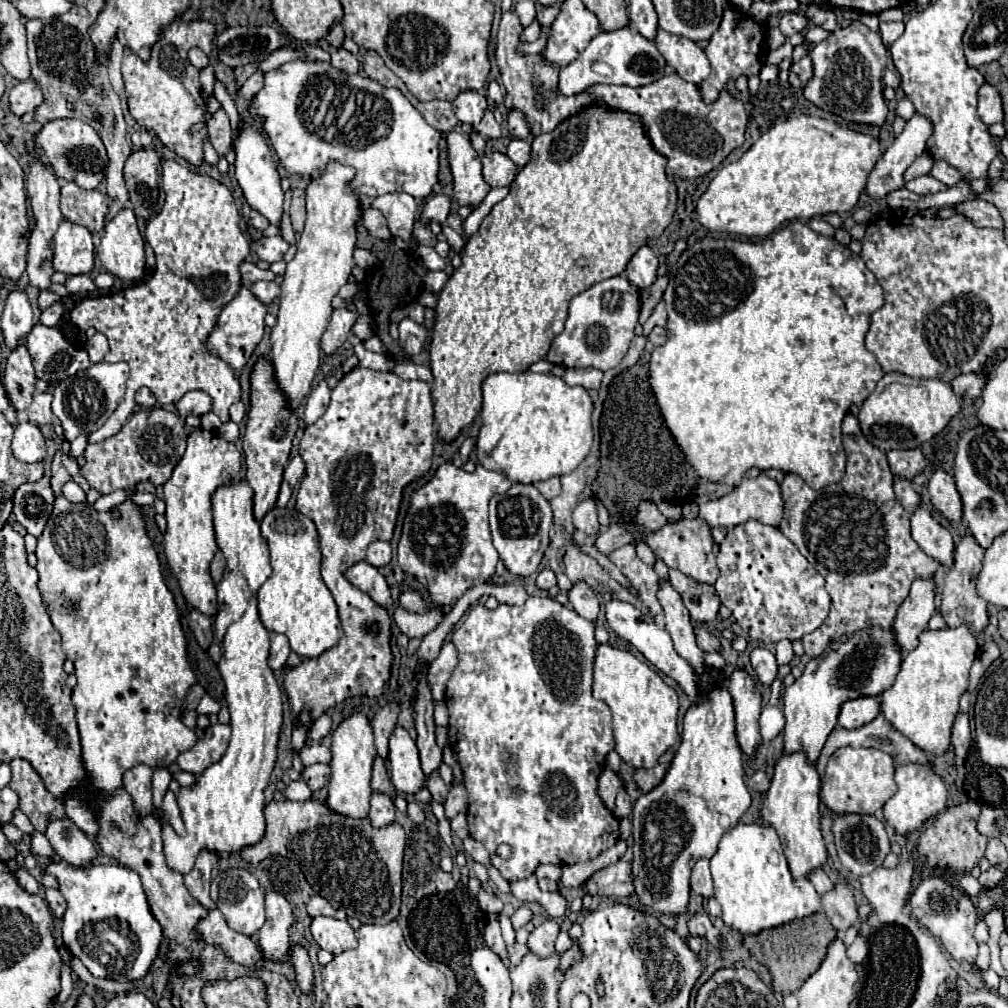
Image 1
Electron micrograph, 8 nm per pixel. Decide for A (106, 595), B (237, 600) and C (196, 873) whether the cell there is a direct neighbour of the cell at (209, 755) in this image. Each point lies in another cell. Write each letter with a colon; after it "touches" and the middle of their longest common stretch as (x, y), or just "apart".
A: touches (185, 750)
B: touches (223, 754)
C: apart

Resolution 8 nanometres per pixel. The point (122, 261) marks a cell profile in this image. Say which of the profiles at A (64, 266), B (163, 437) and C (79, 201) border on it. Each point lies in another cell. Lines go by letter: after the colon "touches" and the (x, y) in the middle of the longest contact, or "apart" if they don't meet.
A: touches (94, 251)
B: apart
C: touches (102, 231)

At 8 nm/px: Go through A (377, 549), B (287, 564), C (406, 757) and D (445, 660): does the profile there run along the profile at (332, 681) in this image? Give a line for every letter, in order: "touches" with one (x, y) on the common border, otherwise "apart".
A: touches (370, 543)
B: touches (325, 584)
C: apart
D: apart

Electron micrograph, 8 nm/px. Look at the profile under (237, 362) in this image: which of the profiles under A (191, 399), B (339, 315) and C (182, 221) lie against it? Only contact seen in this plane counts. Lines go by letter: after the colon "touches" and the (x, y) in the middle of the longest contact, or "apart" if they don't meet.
A: apart
B: apart
C: touches (211, 331)

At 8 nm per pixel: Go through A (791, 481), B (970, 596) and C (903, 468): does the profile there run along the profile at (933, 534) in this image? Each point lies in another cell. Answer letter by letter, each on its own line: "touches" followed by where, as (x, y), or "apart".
A: touches (919, 545)
B: touches (953, 554)
C: apart

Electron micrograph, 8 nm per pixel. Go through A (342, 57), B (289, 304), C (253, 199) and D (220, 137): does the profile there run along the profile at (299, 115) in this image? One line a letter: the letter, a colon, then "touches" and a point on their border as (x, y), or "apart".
A: touches (341, 69)
B: touches (342, 164)
C: touches (273, 155)
D: apart

